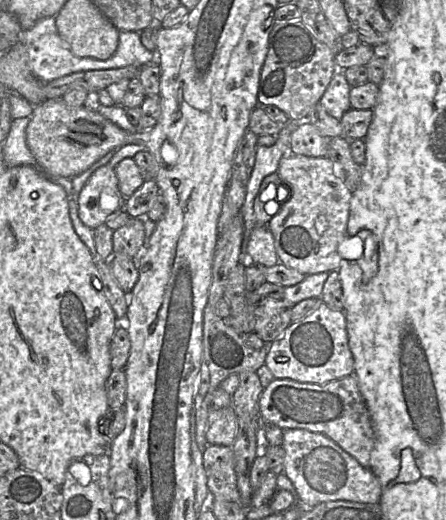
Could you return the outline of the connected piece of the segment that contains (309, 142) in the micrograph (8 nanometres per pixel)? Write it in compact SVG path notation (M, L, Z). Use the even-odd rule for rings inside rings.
M302 124L291 134L292 153L309 157L325 157L328 151L328 139L321 135L315 125Z

